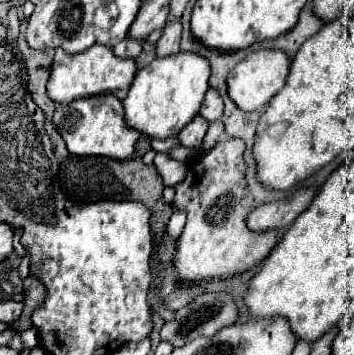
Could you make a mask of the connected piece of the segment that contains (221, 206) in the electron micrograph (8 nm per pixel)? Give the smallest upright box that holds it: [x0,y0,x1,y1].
[173,138,279,284]

